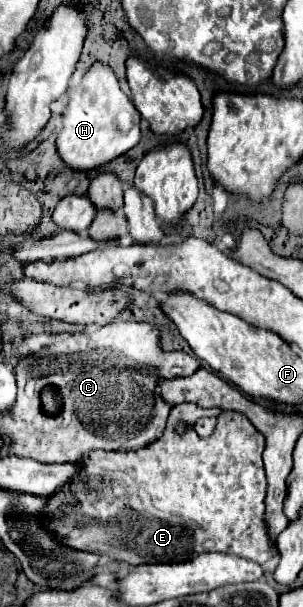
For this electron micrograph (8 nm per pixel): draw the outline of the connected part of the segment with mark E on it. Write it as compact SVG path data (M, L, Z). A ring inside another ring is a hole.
M180 403L176 407L172 407L170 417L168 417L168 425L164 435L142 447L136 451L88 451L78 459L78 477L72 479L70 483L66 483L62 489L54 491L52 495L48 495L50 499L46 499L46 505L38 511L40 519L46 523L46 527L56 535L54 541L56 543L64 543L64 547L70 547L74 551L88 551L88 553L96 553L100 557L108 557L112 561L126 561L130 565L142 565L142 563L180 563L186 559L192 559L200 553L206 551L220 551L220 553L230 553L230 555L238 555L244 559L252 559L258 563L266 563L268 559L272 559L274 555L278 555L276 547L270 549L270 541L266 537L266 529L262 523L262 513L264 513L264 493L266 493L266 477L264 477L264 467L262 467L262 451L264 451L264 437L252 427L252 423L240 415L240 413L222 413L220 409L202 409L198 405L190 405L190 403ZM200 417L216 417L216 429L210 437L198 437L198 433L194 431L194 423ZM178 421L186 421L188 423L188 431L184 435L178 435L174 431L174 425Z

